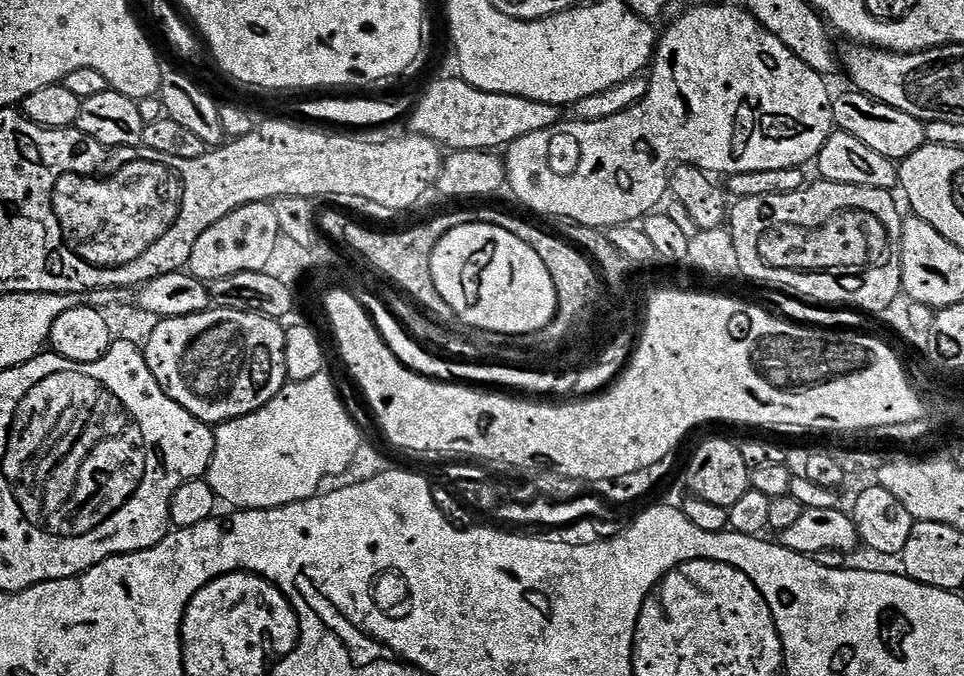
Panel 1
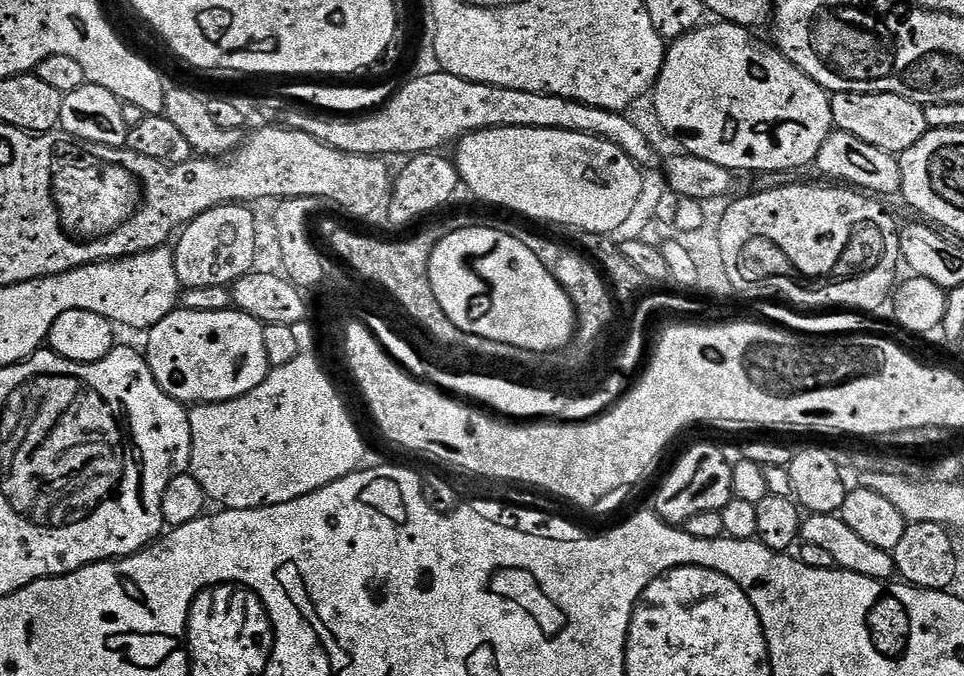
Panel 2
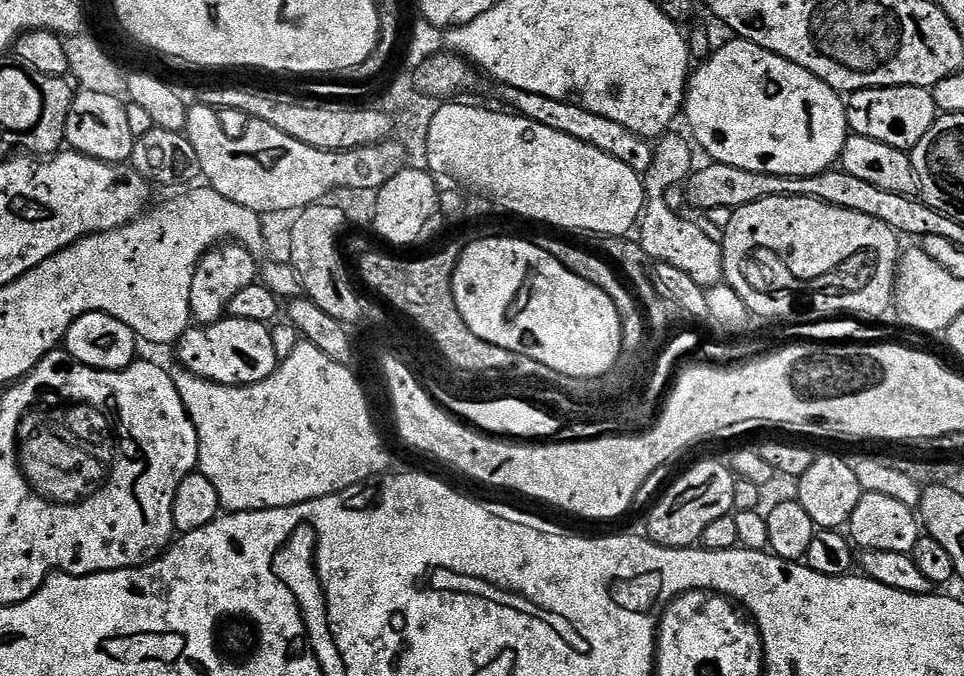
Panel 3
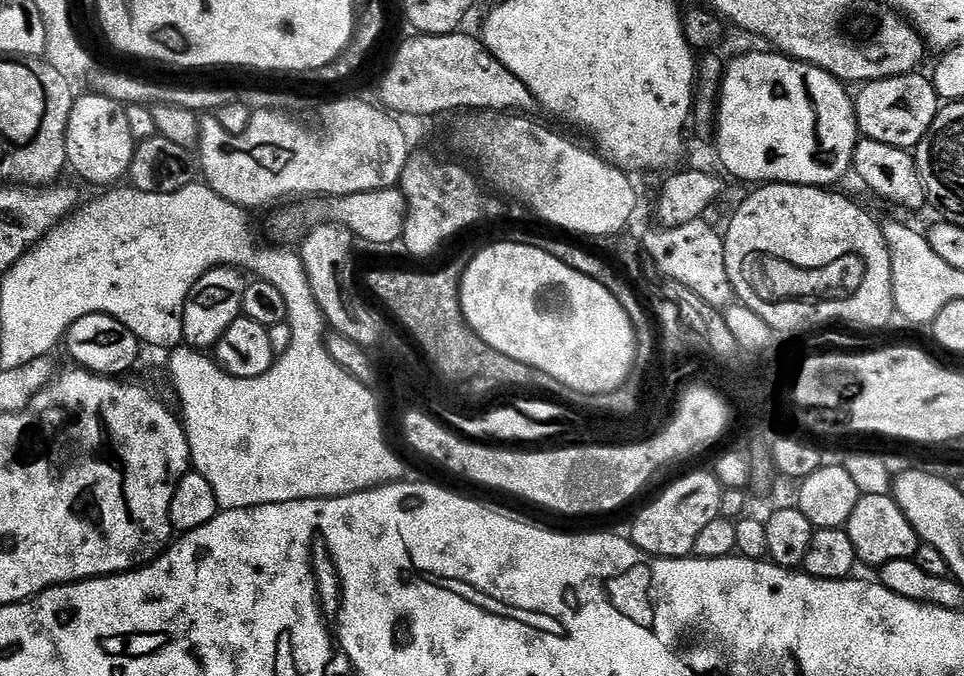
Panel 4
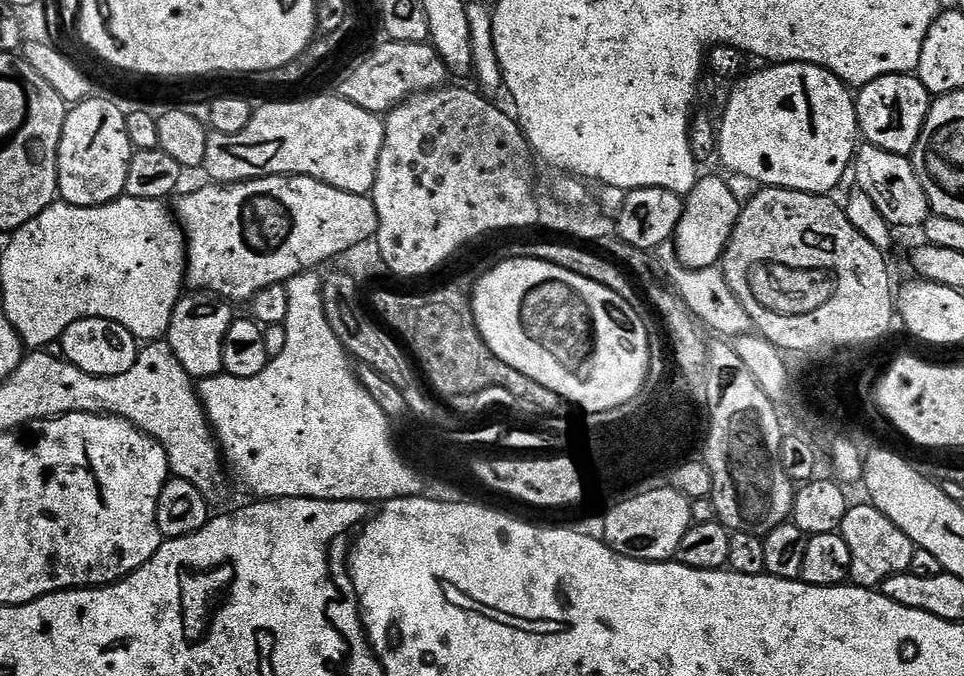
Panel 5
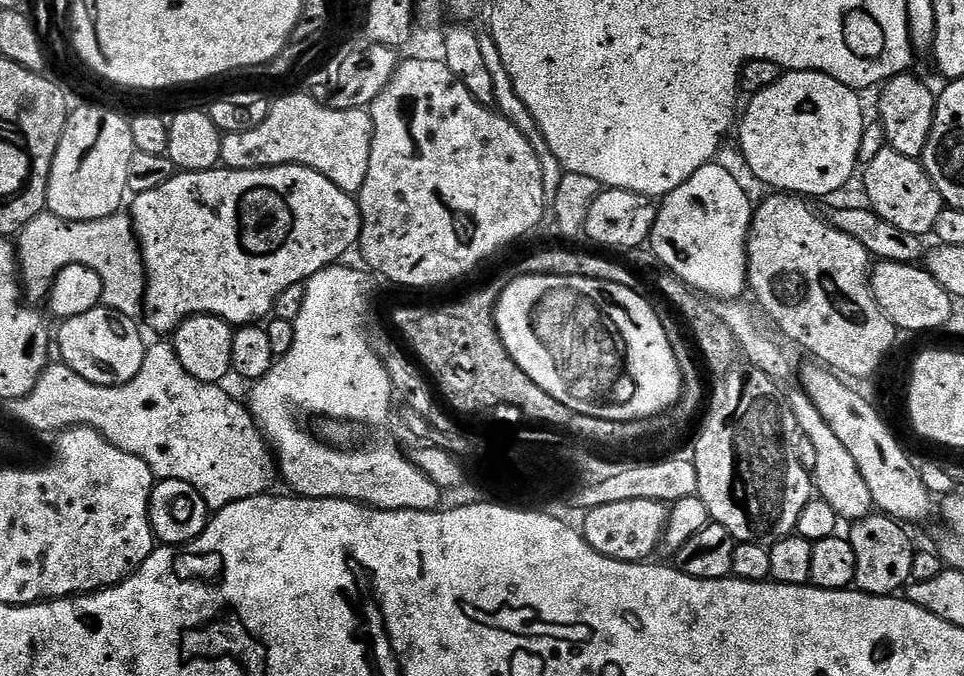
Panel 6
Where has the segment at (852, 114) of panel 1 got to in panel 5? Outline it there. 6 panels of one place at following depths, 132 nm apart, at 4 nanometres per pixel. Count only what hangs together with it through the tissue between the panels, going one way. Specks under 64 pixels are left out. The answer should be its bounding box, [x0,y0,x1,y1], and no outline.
[854,73,932,156]

